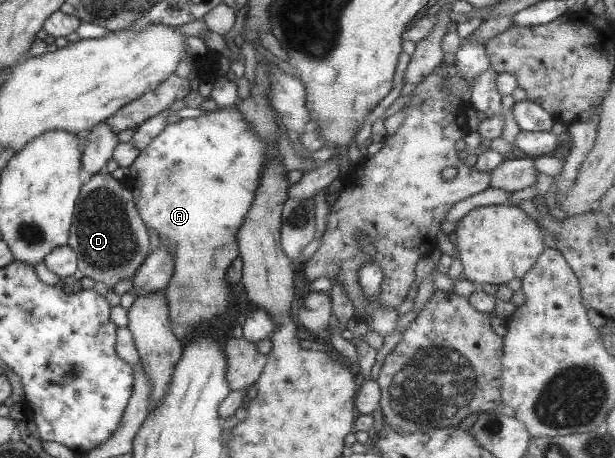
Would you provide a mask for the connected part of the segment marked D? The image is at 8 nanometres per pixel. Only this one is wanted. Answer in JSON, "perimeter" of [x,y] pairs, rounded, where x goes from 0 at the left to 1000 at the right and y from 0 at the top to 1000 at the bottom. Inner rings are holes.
{"perimeter":[[[169,371],[135,402],[124,456],[109,535],[125,555],[128,592],[154,618],[172,618],[179,631],[192,614],[215,607],[247,546],[242,498],[224,463],[213,415]]]}

